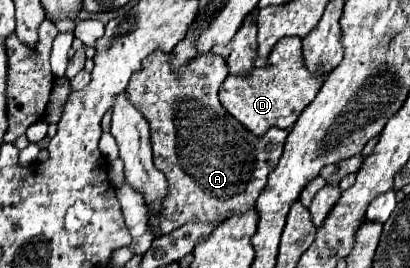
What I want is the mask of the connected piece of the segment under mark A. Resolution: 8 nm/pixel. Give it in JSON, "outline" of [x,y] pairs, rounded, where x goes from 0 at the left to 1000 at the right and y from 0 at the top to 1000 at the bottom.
{"outline":[[[395,187],[371,194],[346,261],[327,269],[317,313],[307,328],[307,366],[366,463],[366,515],[376,560],[376,619],[405,657],[410,716],[390,761],[390,776],[361,769],[361,843],[371,873],[410,873],[439,851],[454,828],[498,828],[527,821],[527,806],[566,806],[590,799],[620,776],[624,739],[644,709],[654,679],[654,649],[668,634],[688,582],[688,552],[702,507],[702,485],[659,478],[644,507],[624,507],[600,485],[571,433],[561,433],[532,373],[532,328],[556,284],[556,239],[541,209],[522,194],[502,194],[478,209],[449,239],[439,261],[420,261],[415,246],[420,201]]]}

